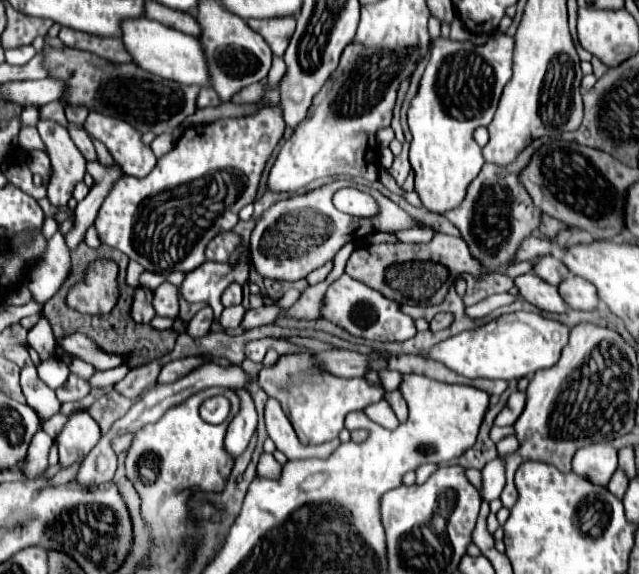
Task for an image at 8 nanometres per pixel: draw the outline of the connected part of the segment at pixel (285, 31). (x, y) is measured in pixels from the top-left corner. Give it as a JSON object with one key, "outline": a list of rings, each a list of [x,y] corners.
{"outline":[[[277,16],[277,20],[247,20],[247,24],[251,30],[261,34],[263,40],[267,40],[273,54],[283,56],[295,32],[297,16]]]}

